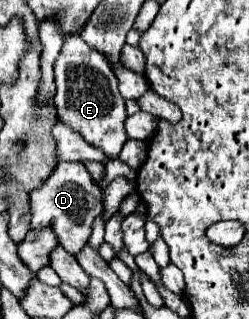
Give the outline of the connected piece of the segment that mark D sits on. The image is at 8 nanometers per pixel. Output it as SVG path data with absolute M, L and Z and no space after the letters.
M58 162L50 178L30 192L30 230L42 230L42 226L52 224L60 246L70 254L76 254L88 242L92 220L98 212L102 212L100 190L82 162Z

